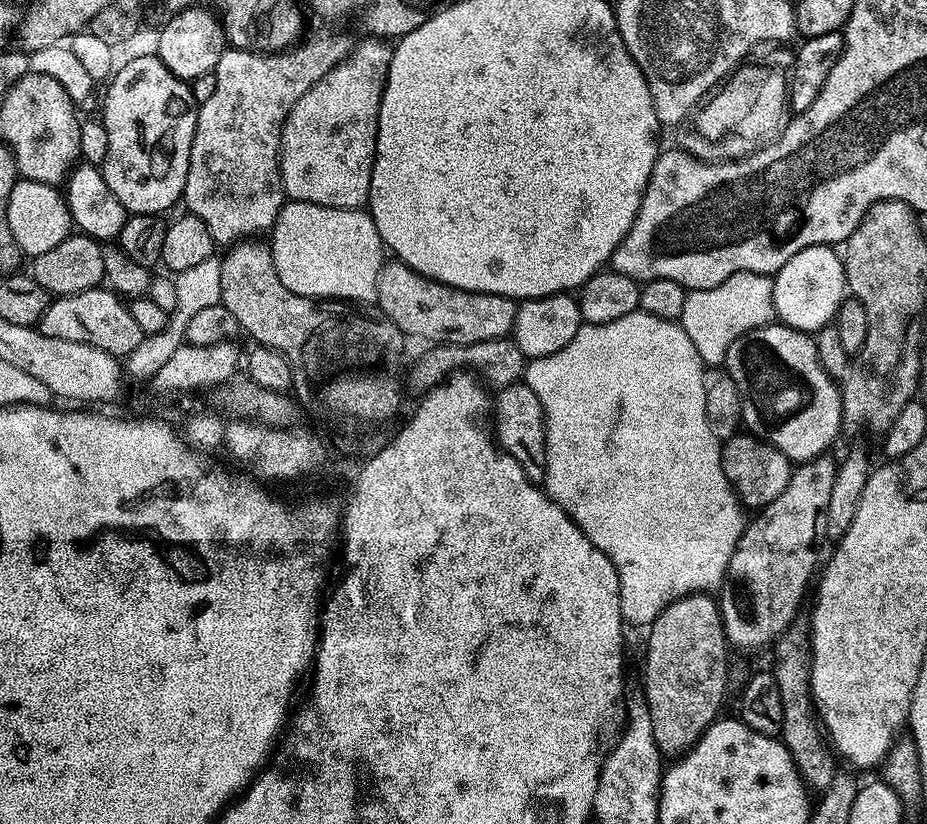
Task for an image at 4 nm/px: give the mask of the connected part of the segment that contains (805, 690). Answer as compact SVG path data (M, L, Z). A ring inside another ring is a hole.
M793 622L774 641L775 648L776 654L770 671L778 684L778 690L781 691L783 714L780 739L790 750L805 783L813 789L824 791L832 785L838 764L834 762L835 755L825 736L815 707L815 699L812 697L812 637L809 625Z

